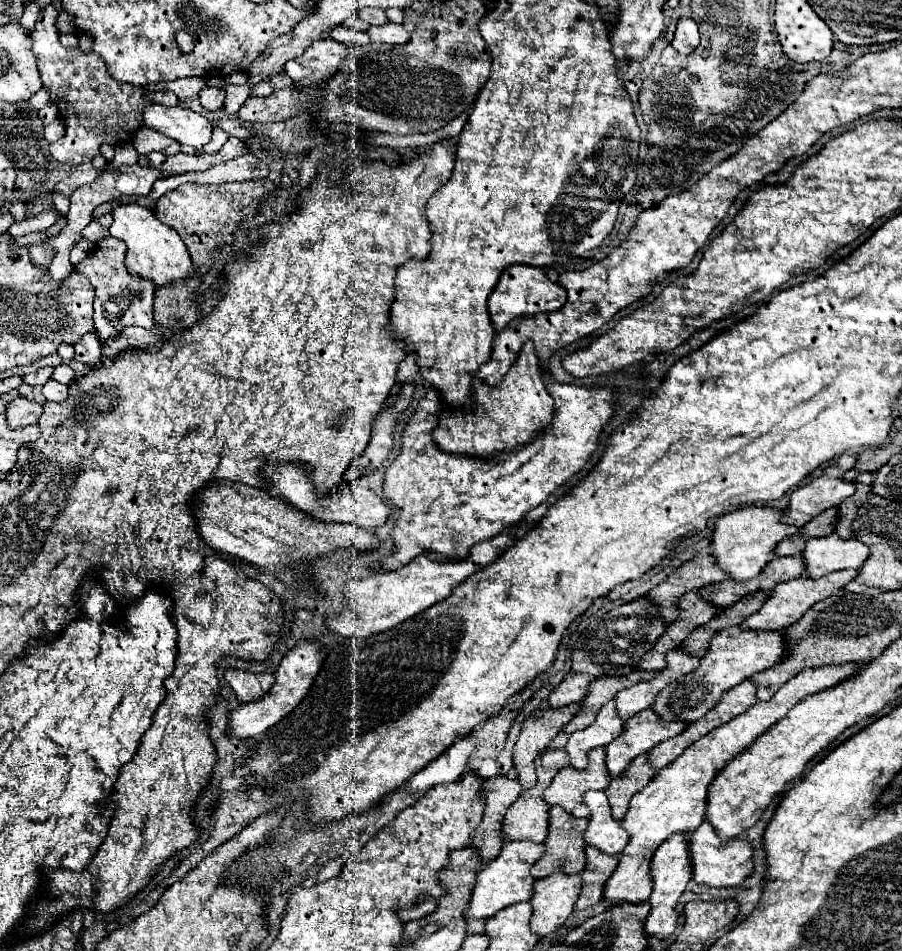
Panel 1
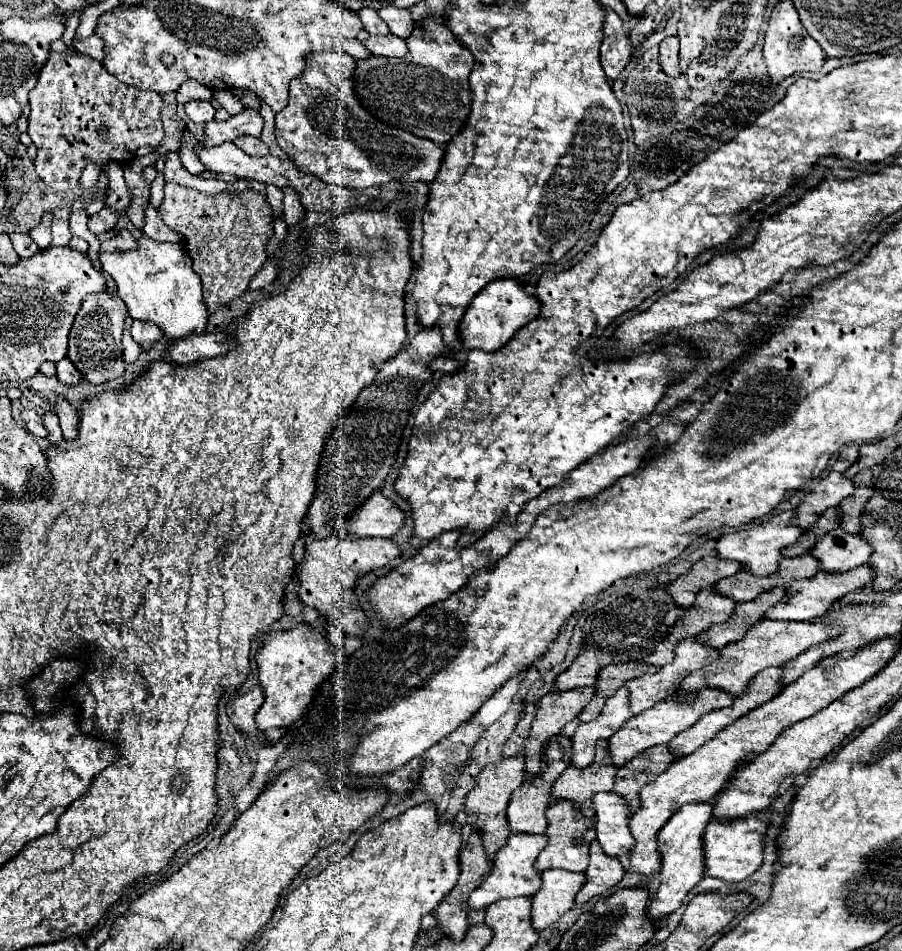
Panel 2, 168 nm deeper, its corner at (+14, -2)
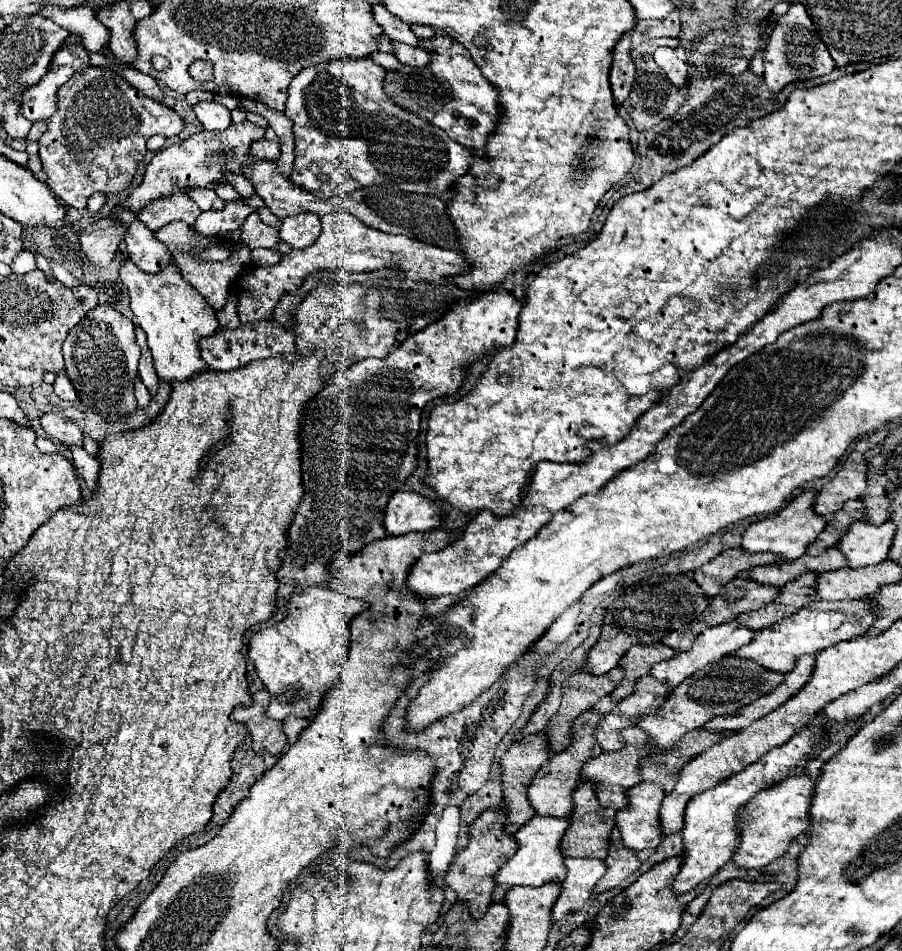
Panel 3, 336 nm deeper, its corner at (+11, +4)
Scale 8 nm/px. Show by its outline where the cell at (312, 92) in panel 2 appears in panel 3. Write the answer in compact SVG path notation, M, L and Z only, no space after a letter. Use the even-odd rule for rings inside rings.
M331 60L327 64L309 66L289 84L289 100L285 116L293 122L295 164L291 182L317 198L345 196L367 186L399 186L407 180L407 192L443 194L451 190L459 176L471 168L473 150L457 144L425 118L413 116L399 108L383 90L385 70L373 60Z

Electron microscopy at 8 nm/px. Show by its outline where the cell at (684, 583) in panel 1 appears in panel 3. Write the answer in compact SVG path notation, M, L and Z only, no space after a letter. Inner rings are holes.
M743 548L725 550L715 560L711 560L695 570L695 582L703 588L703 592L707 592L709 598L713 598L719 594L721 586L725 586L735 576L739 576L739 572L747 572L755 566L775 564L779 560L781 560L781 556L771 554L771 552L751 554L751 552L745 552Z

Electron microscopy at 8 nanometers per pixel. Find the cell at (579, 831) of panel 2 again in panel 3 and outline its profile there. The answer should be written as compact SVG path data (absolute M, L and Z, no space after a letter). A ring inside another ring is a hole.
M583 782L573 792L573 804L575 804L575 810L569 816L571 828L565 832L563 844L561 844L563 854L573 856L573 858L605 858L607 850L609 850L609 836L611 836L611 830L615 826L615 814L617 812L607 810L599 804L595 784L591 784L591 782Z

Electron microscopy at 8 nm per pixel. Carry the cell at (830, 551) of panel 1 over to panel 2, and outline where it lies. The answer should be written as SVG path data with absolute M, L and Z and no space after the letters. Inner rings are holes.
M840 528L824 534L824 538L820 538L810 550L810 556L820 562L820 570L824 572L852 570L866 564L870 554L872 548L868 542L864 542L858 534L846 534Z

